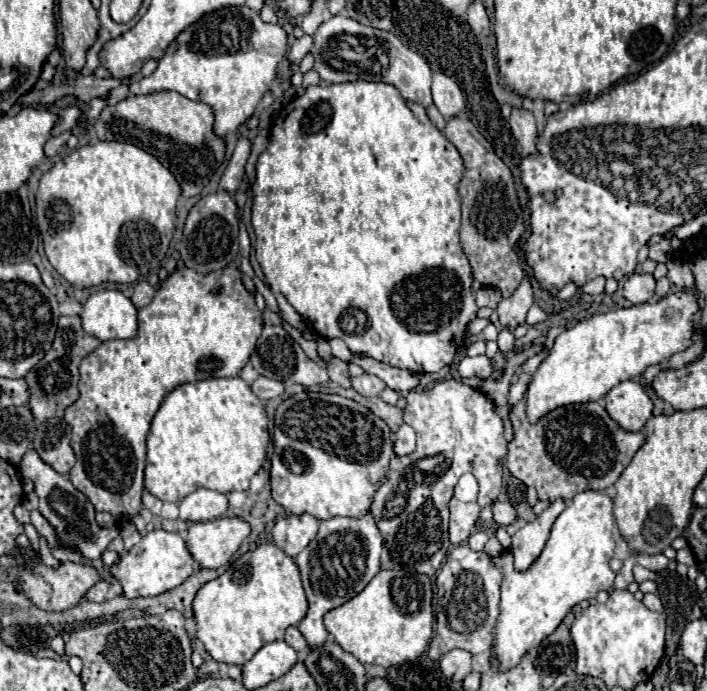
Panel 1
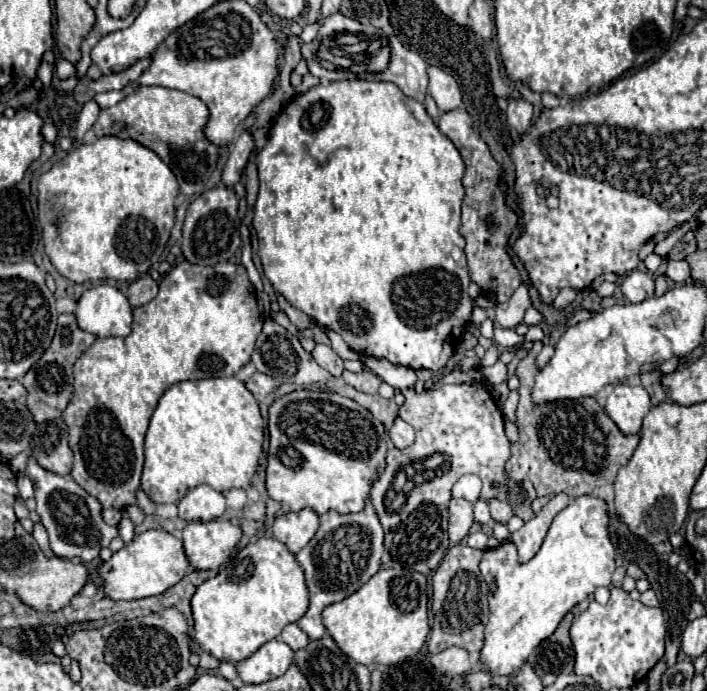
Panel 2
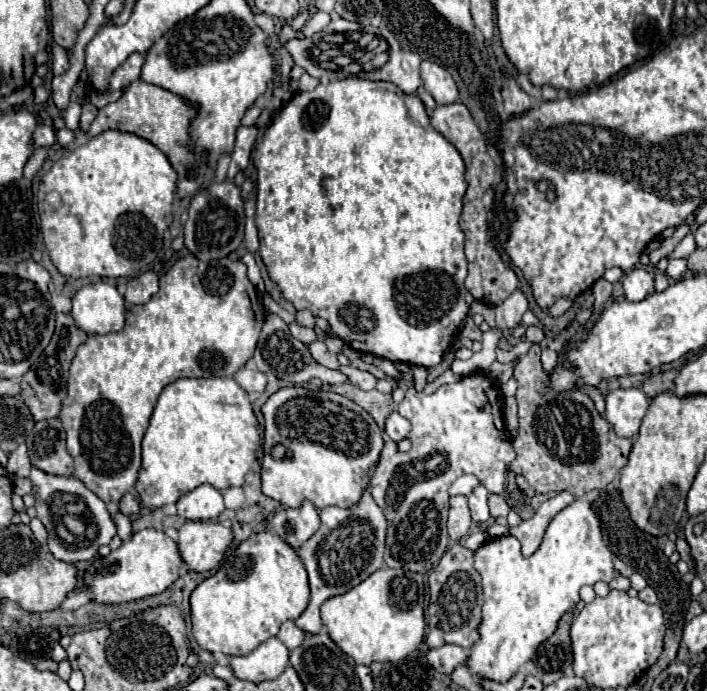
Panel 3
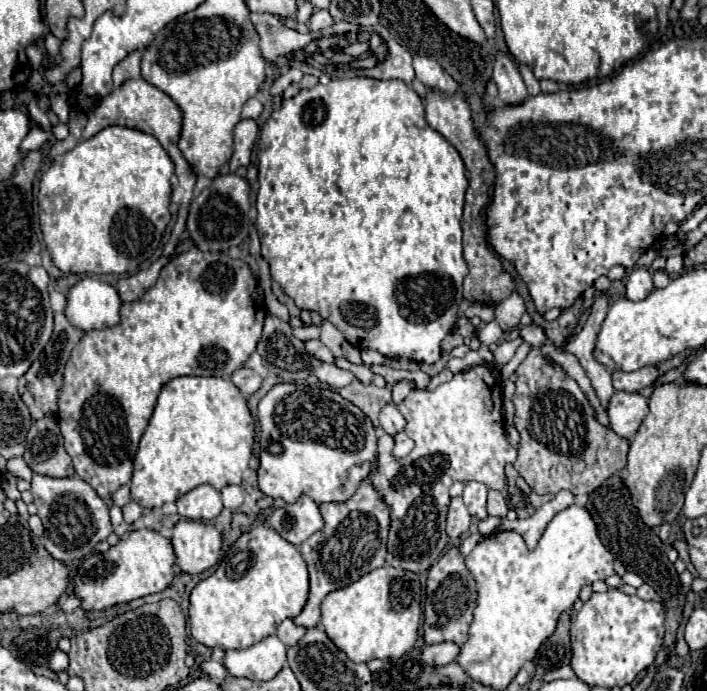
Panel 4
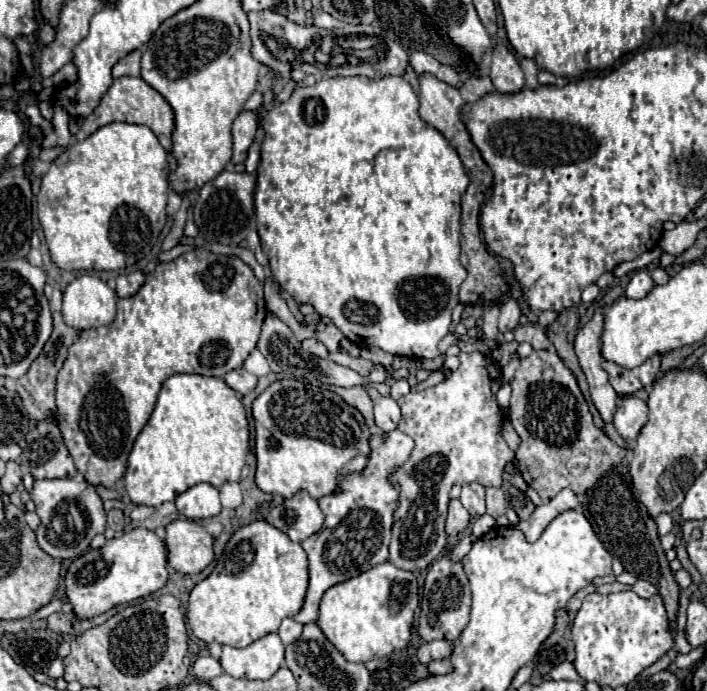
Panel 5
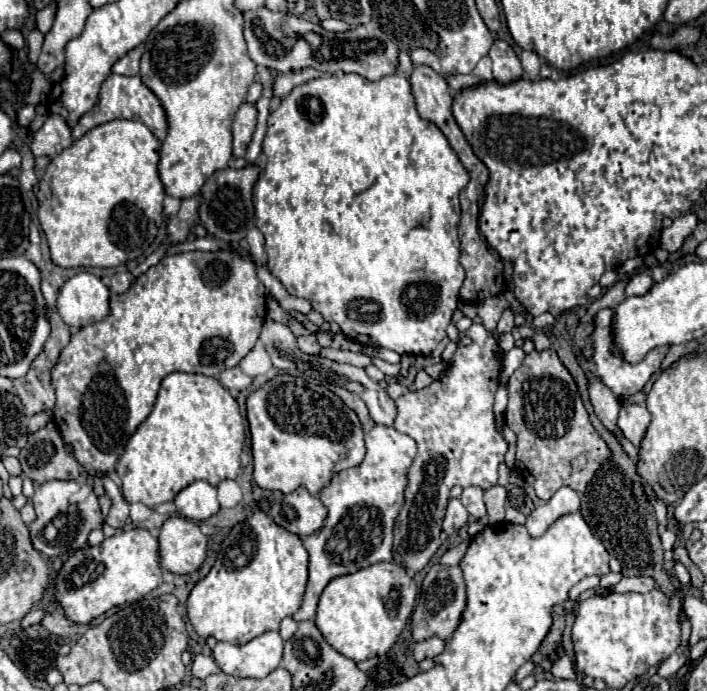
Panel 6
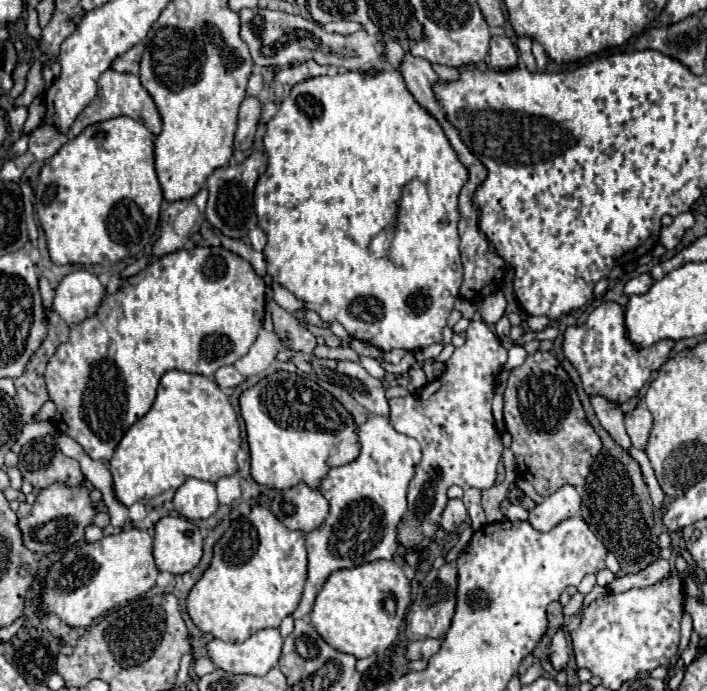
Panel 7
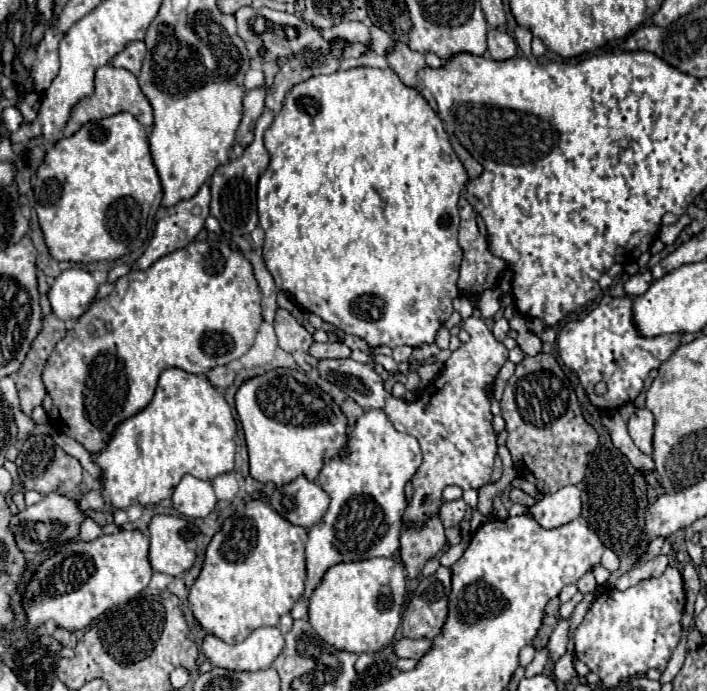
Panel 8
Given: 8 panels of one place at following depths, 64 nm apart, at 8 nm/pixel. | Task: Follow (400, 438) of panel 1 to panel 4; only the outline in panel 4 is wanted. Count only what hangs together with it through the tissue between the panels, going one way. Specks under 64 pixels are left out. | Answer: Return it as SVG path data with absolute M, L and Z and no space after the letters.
M388 402L388 404L380 410L380 424L382 424L382 428L384 428L390 436L394 436L396 432L404 430L406 420L404 420L404 416L400 414L400 410L396 408L396 404L394 404L394 402Z

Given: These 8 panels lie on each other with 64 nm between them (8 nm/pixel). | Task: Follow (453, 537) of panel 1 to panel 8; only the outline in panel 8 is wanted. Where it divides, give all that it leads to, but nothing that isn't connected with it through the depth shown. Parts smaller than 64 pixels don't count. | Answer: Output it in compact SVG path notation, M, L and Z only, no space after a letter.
M454 500L454 502L444 502L440 506L440 518L444 522L444 528L450 528L450 526L458 526L466 514L466 504L464 500Z

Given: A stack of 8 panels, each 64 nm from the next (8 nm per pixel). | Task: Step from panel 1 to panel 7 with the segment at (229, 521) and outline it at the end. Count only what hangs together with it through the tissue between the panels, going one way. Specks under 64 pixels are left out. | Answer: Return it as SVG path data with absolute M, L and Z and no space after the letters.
M164 516L154 524L154 562L160 572L186 574L202 558L202 536L196 524L182 516Z

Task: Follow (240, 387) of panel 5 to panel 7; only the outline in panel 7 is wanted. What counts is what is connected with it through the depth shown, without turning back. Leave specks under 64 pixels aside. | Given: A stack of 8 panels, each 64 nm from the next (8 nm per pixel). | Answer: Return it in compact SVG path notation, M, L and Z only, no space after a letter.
M222 366L214 372L214 380L222 390L230 390L230 388L238 386L244 380L244 376L234 366Z

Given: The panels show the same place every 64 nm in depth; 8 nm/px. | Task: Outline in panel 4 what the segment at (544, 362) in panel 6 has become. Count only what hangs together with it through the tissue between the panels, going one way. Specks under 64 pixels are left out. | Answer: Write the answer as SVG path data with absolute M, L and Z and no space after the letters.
M532 348L526 360L518 366L516 392L512 396L512 402L516 408L514 426L520 432L518 458L514 462L514 468L536 494L558 494L562 488L570 490L572 494L590 494L606 478L620 472L626 466L628 442L616 436L610 428L604 428L594 418L594 410L580 386L576 384L576 380L572 380L556 362L548 360L540 348Z

